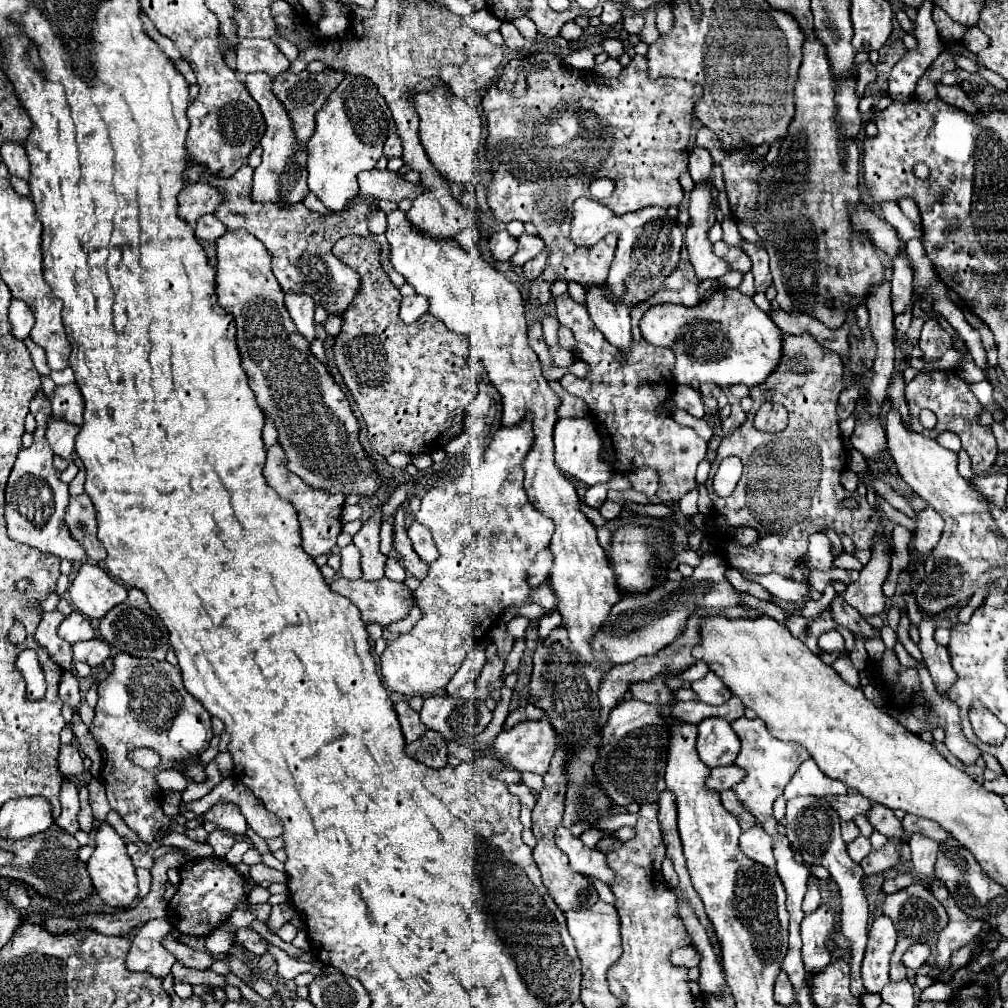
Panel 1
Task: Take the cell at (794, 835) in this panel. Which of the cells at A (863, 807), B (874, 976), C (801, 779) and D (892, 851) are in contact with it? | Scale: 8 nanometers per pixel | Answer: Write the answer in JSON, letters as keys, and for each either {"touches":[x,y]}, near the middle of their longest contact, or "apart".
{"A":{"touches":[834,808]},"B":{"touches":[863,954]},"C":{"touches":[807,794]},"D":{"touches":[862,869]}}

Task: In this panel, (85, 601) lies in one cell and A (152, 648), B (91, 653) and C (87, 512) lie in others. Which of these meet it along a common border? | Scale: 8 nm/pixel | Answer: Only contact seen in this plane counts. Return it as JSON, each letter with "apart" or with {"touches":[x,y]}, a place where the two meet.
{"A":{"touches":[114,606]},"B":"apart","C":{"touches":[94,562]}}

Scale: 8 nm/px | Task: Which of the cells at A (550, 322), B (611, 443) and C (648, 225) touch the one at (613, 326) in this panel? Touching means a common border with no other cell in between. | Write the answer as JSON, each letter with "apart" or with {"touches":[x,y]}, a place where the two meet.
{"A":"apart","B":{"touches":[600,331]},"C":{"touches":[613,301]}}

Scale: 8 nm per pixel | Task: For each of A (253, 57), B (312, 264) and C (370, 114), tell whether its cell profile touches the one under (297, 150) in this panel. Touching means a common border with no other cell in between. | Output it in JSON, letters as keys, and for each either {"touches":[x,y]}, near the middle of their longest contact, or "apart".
{"A":{"touches":[259,71]},"B":{"touches":[274,202]},"C":{"touches":[306,166]}}

